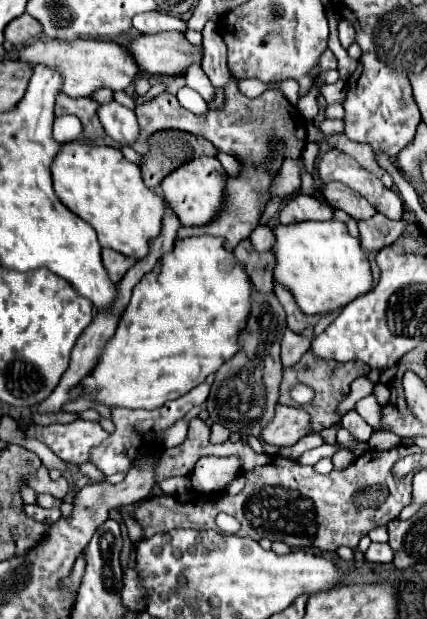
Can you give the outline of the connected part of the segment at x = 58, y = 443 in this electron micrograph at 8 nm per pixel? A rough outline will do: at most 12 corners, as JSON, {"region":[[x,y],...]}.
{"region":[[76,419],[48,427],[32,425],[26,435],[46,443],[74,465],[108,433],[98,421]]}

